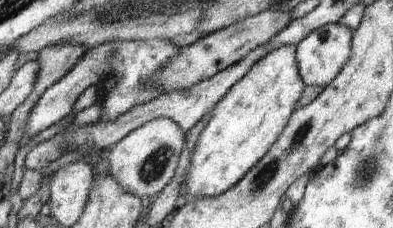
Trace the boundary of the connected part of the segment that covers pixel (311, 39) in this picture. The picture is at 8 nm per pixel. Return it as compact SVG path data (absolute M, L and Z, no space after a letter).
M340 22L315 29L309 36L306 36L306 39L297 45L295 51L295 58L297 59L297 66L303 84L322 88L331 84L338 77L344 64L349 60L352 38L353 31Z

